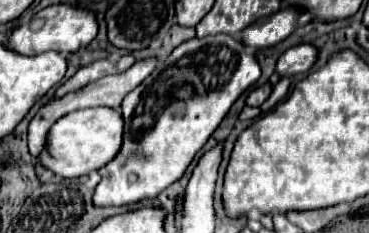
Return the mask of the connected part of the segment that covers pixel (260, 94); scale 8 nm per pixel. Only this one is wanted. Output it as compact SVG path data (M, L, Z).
M267 81L265 85L261 85L261 87L257 87L255 91L249 93L249 97L247 97L247 105L251 105L251 107L259 107L259 105L271 95L271 91L273 91L273 87L271 87L271 83Z

